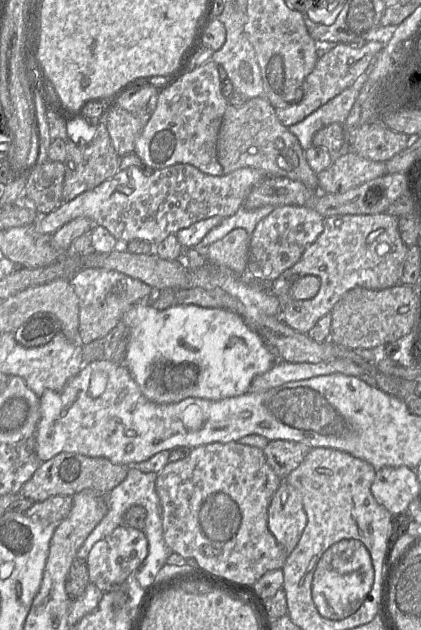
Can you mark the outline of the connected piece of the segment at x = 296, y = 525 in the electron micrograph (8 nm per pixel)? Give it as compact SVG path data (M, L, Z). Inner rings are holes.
M282 480L268 507L268 528L287 556L298 544L306 524L300 494Z

